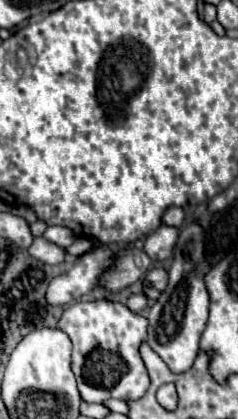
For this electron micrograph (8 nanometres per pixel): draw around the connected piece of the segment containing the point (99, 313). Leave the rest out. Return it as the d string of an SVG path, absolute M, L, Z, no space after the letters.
M105 299L75 303L65 309L59 327L73 341L73 373L83 401L103 403L109 397L123 401L143 397L147 391L147 369L139 355L139 345L147 339L147 325L149 321L143 315Z

